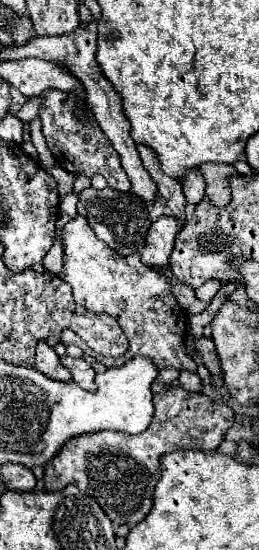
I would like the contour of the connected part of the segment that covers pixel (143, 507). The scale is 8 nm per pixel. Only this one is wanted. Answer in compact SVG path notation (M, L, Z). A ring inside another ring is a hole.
M171 386L161 394L153 396L155 416L151 426L137 434L123 434L115 430L83 434L69 440L63 450L45 466L45 488L59 492L69 484L91 496L103 512L109 516L113 526L139 524L153 508L153 490L159 482L159 460L167 452L175 450L215 450L223 440L227 428L231 428L235 416L225 404L215 404L199 392L189 392L181 386Z

